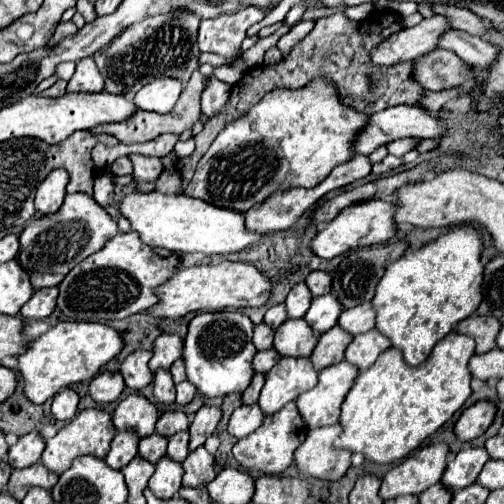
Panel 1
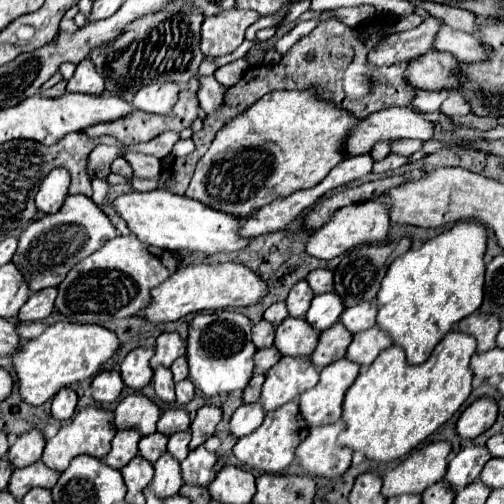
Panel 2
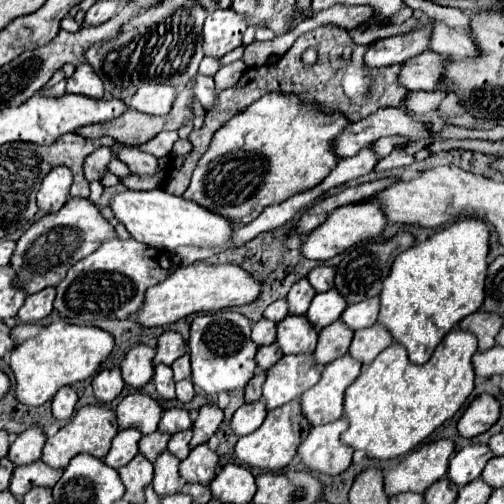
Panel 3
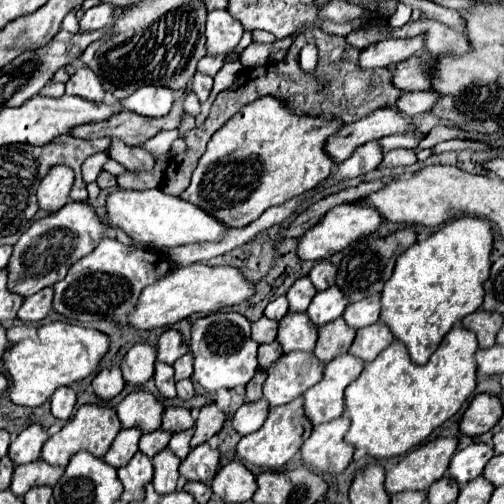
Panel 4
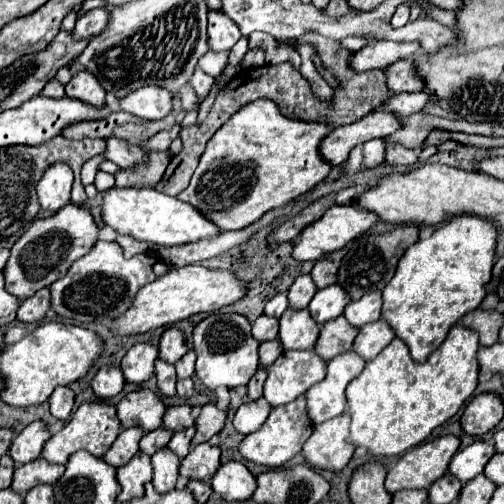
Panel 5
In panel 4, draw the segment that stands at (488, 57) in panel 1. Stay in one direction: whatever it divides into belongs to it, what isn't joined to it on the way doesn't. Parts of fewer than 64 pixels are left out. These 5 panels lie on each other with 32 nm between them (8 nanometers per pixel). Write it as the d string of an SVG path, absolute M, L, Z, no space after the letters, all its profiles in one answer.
M426 18L409 22L388 34L388 38L414 38L418 35L424 38L424 52L430 52L430 54L454 52L456 56L462 56L468 52L468 40L462 32L456 32L445 24Z

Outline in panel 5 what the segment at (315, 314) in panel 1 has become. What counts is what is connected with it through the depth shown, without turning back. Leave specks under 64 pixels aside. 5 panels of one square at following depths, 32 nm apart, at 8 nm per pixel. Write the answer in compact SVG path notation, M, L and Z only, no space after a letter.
M330 284L328 288L322 288L314 294L308 310L318 324L324 324L328 320L338 318L344 312L348 302L350 300L344 288L340 288L340 284Z

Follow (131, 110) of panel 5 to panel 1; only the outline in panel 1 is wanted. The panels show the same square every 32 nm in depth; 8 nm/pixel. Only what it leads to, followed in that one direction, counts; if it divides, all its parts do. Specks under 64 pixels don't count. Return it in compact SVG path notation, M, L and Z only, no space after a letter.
M154 78L136 92L134 104L136 104L138 110L166 114L166 112L170 112L174 108L180 92L182 92L180 80Z

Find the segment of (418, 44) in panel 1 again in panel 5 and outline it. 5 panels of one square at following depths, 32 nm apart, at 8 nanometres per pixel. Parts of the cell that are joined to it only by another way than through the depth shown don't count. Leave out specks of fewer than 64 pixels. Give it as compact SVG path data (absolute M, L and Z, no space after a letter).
M368 42L364 48L352 54L350 68L354 72L366 72L376 68L386 68L396 60L412 58L420 50L418 44L404 44L404 42Z

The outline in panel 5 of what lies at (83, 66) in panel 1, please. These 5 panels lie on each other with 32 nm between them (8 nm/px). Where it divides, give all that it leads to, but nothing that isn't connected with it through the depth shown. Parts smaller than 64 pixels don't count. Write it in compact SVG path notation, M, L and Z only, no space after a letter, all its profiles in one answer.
M88 70L76 74L68 82L66 96L76 98L76 100L84 100L84 104L92 104L94 108L104 108L106 106L106 92L100 86L100 82L96 80L96 76L92 76Z

